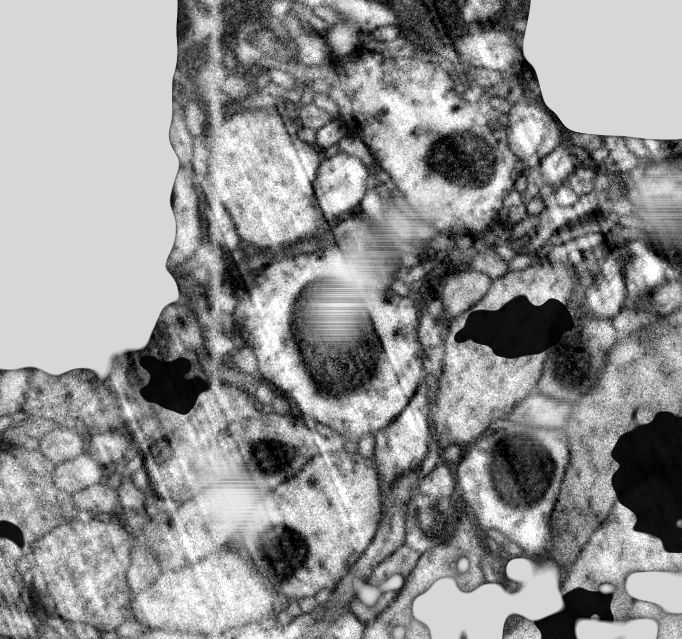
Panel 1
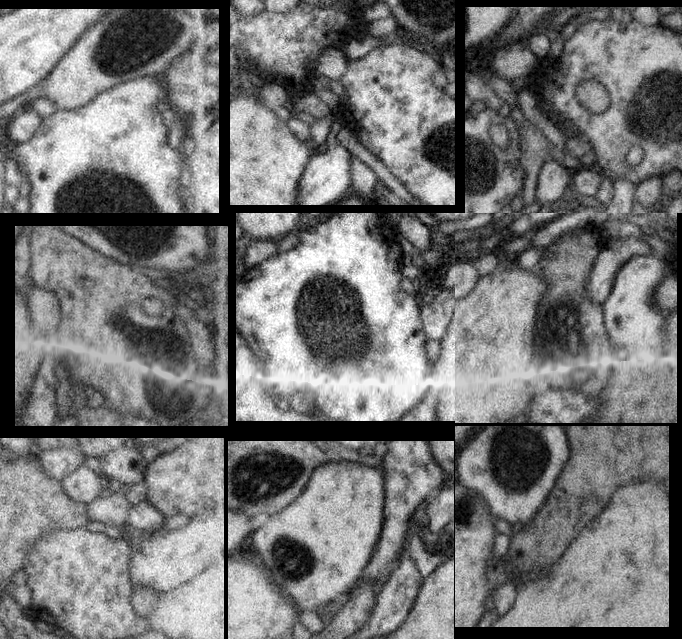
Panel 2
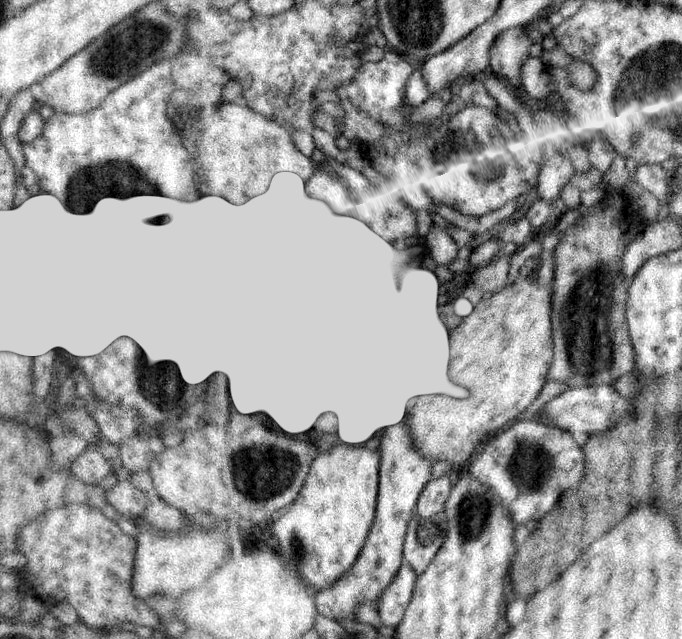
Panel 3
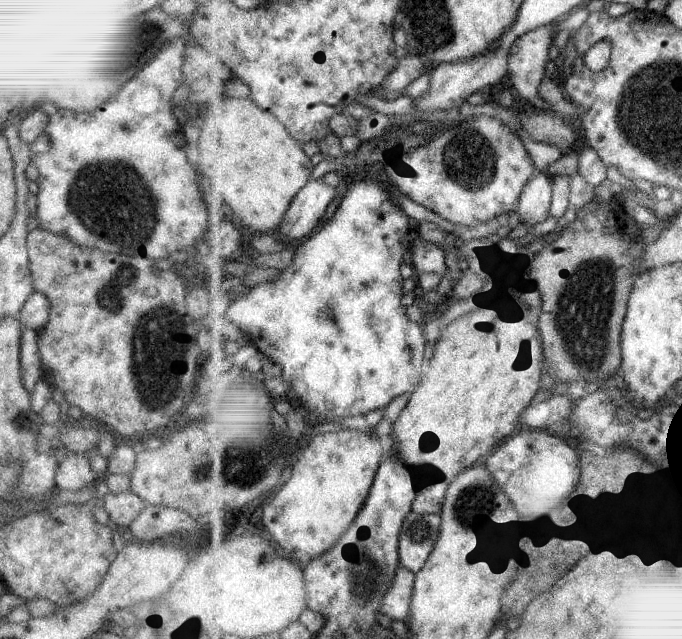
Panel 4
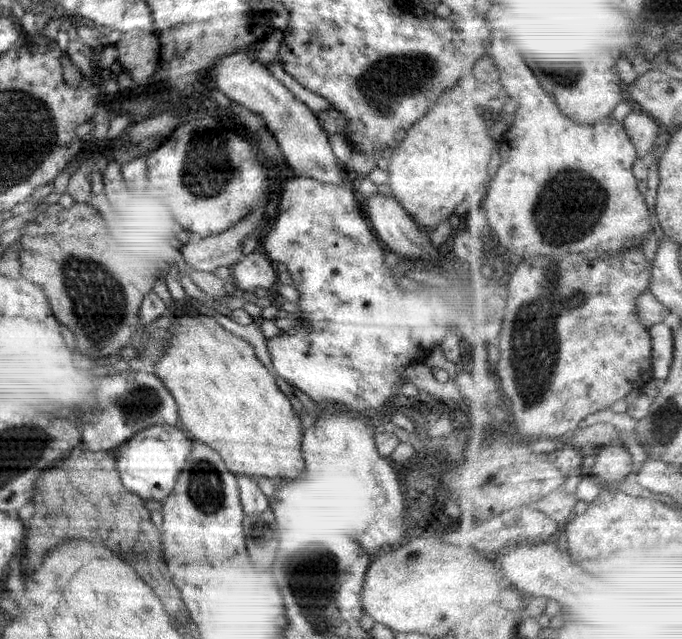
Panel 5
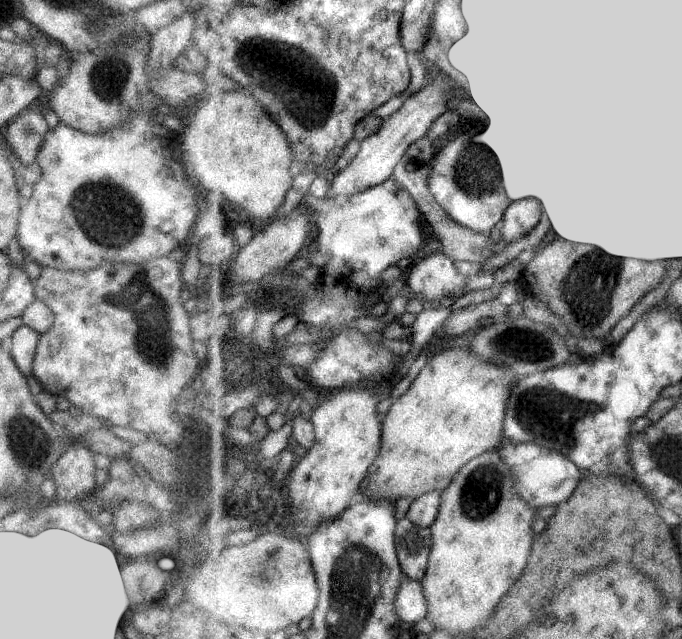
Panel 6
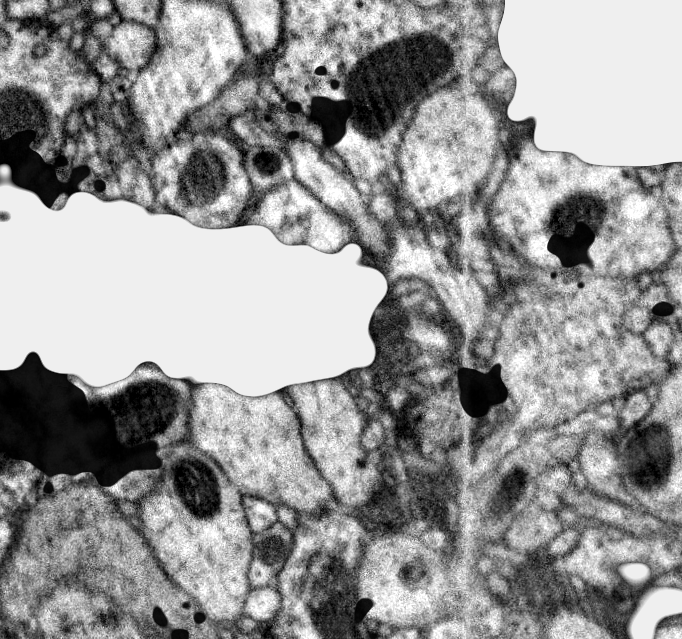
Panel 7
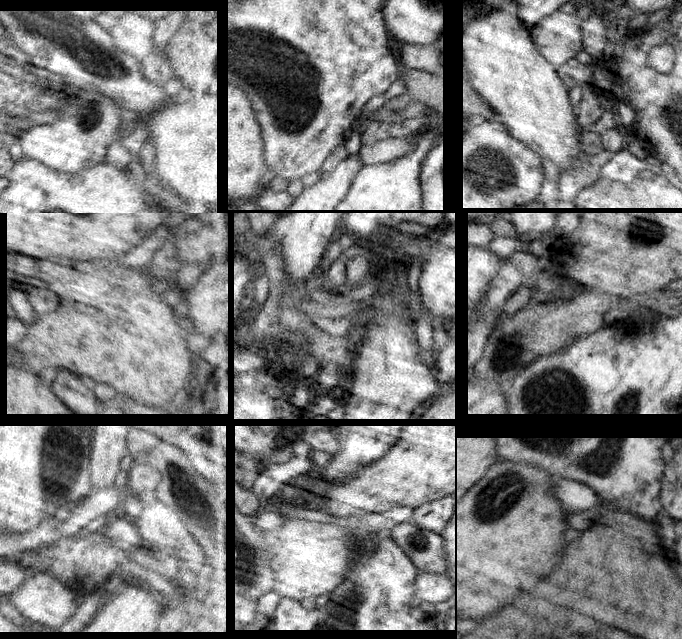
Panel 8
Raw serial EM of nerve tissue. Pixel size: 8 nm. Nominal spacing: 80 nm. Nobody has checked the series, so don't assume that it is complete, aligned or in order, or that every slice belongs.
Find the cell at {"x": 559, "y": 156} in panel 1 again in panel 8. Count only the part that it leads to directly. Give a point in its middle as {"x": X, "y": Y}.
{"x": 536, "y": 217}

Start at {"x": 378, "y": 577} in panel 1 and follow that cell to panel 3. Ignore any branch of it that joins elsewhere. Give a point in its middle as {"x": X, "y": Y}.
{"x": 394, "y": 608}

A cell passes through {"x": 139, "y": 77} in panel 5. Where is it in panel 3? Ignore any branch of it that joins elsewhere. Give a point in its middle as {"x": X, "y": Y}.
{"x": 511, "y": 52}

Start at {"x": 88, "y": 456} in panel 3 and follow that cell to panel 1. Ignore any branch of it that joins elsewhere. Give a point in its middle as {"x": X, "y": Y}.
{"x": 71, "y": 476}

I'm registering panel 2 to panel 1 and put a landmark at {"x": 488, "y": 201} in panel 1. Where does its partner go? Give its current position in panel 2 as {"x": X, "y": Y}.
{"x": 490, "y": 207}

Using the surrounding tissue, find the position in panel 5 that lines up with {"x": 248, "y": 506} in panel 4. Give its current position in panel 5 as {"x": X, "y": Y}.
{"x": 434, "y": 511}

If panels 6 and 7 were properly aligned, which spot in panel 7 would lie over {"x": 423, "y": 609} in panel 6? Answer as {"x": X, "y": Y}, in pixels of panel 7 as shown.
{"x": 258, "y": 609}

